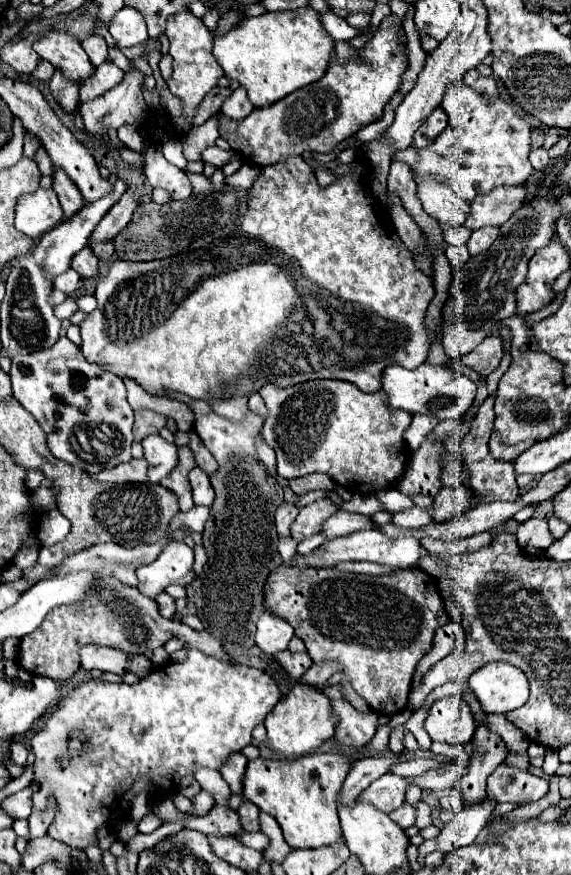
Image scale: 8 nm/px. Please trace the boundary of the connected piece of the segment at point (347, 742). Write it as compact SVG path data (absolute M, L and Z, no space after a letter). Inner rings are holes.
M331 700L331 708L337 716L335 738L339 744L347 748L361 748L375 736L379 726L379 714L359 712L345 700Z

